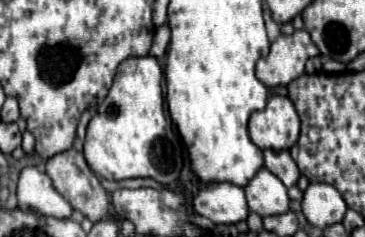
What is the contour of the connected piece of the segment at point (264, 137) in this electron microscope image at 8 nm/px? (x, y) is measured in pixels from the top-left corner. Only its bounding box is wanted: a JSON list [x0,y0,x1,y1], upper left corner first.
[248,95,300,149]

